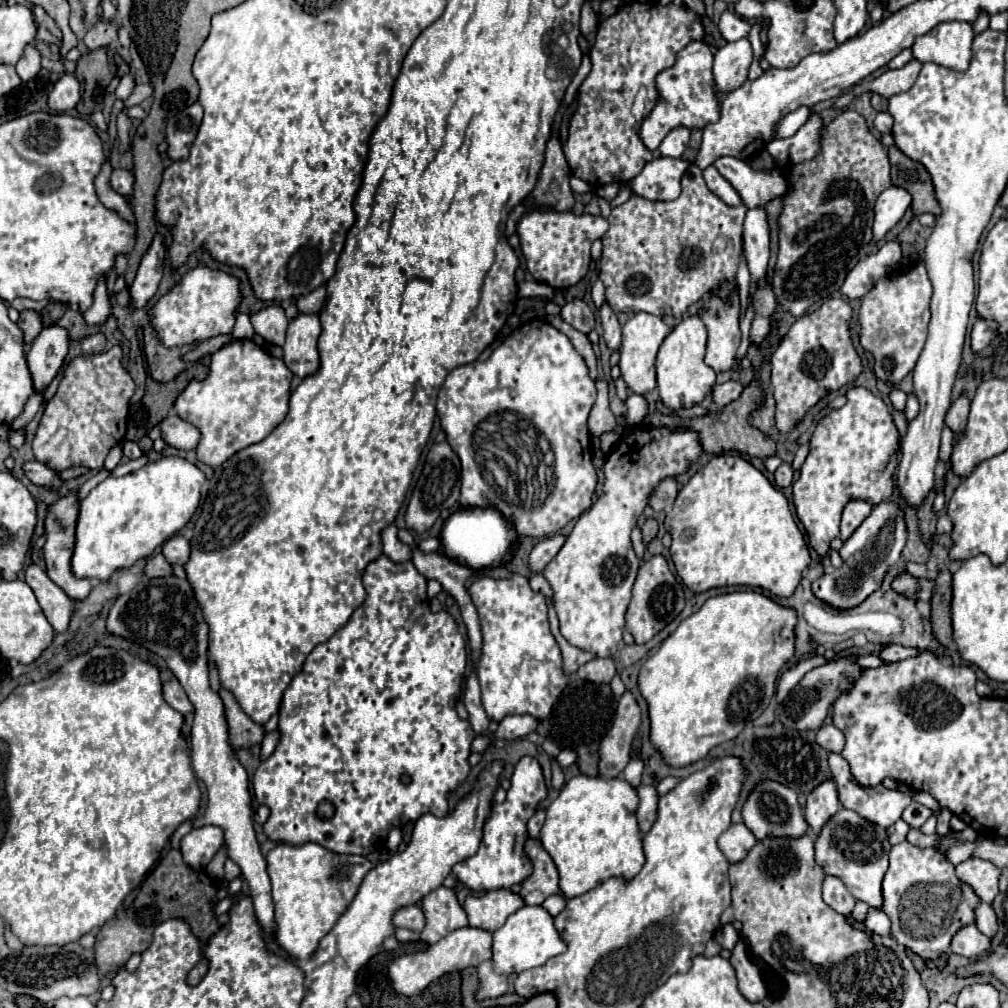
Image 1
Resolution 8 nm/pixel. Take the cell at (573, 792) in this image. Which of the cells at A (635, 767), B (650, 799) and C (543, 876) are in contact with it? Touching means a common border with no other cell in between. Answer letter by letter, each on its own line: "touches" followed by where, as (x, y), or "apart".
A: touches (628, 782)
B: touches (635, 813)
C: touches (553, 863)

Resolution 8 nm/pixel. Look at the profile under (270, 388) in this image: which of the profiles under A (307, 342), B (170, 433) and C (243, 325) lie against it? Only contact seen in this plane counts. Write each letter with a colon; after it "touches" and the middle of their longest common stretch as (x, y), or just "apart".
A: touches (287, 366)
B: touches (189, 423)
C: touches (243, 338)

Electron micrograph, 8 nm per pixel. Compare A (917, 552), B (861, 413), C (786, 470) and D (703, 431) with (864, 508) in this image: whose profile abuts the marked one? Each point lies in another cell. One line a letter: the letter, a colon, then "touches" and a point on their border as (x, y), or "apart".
A: apart
B: touches (846, 505)
C: apart
D: apart

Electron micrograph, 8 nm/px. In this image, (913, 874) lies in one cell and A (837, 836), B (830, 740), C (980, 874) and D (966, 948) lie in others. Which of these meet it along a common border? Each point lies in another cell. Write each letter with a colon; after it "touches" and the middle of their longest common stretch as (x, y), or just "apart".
A: touches (883, 878)
B: apart
C: touches (967, 884)
D: touches (955, 933)

